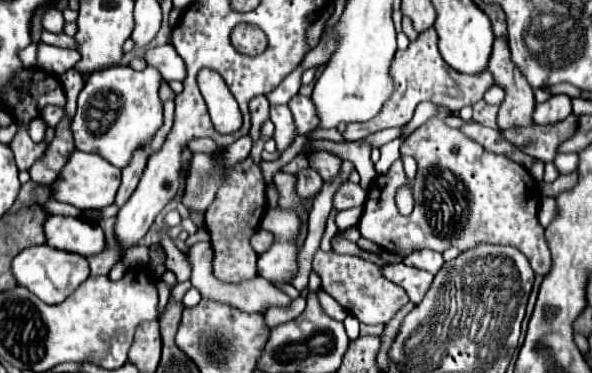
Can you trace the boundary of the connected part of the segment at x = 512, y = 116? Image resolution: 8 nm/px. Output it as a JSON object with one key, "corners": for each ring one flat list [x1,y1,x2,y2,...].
{"corners":[[504,38,494,40,488,72,494,76,494,84,506,92,498,110,500,130,506,130,510,126,530,126,534,122,532,112,536,106,534,92,522,72,510,62,510,50]]}

